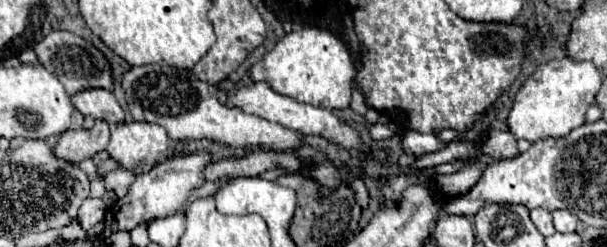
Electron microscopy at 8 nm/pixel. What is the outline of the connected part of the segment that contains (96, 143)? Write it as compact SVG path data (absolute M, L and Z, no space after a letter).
M97 119L91 129L65 131L55 145L55 153L67 161L81 163L83 159L95 157L97 153L105 151L107 145L109 145L109 125Z

